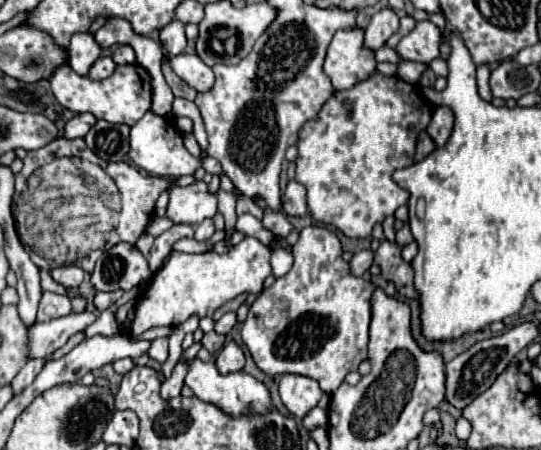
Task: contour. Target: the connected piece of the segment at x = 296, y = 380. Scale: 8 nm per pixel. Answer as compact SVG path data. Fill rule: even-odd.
M295 373L281 375L279 393L281 393L281 401L295 417L303 417L305 413L309 413L323 395L315 379L295 375Z

